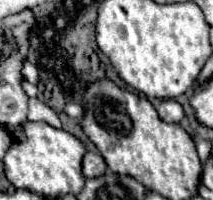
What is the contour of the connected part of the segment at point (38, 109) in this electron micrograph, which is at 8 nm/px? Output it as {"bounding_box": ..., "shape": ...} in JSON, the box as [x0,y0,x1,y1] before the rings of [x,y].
{"bounding_box":[27,98,62,129],"shape":[[[29,98],[27,120],[45,121],[57,129],[62,128],[58,114],[38,98]]]}

